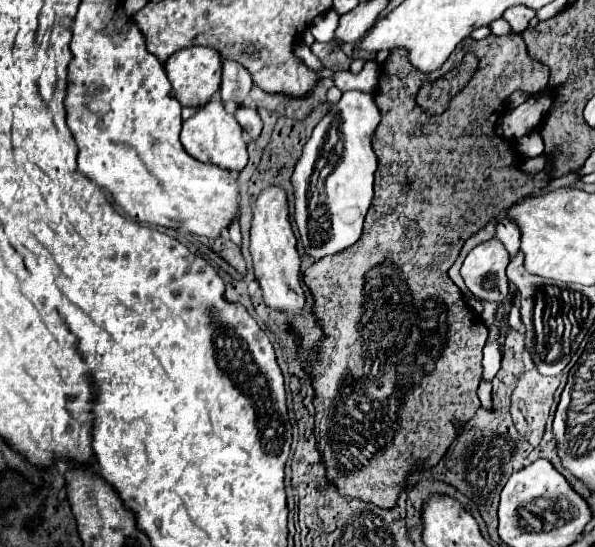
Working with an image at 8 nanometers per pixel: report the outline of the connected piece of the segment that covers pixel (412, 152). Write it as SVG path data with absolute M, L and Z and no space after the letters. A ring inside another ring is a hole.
M511 34L511 36L489 36L485 40L473 40L473 38L467 38L463 40L455 52L451 54L451 58L435 72L431 74L423 74L419 70L415 70L407 56L405 56L405 50L393 50L389 54L389 58L385 60L385 64L381 66L381 80L379 80L379 90L375 94L375 104L379 106L381 110L381 124L375 132L375 138L373 138L373 148L375 148L375 154L379 158L379 168L375 172L375 196L373 196L373 202L371 202L371 208L367 212L367 218L365 218L365 226L363 226L363 236L357 244L353 244L351 248L347 248L345 252L337 252L335 256L325 256L321 258L319 262L315 262L311 268L305 270L305 284L309 286L311 294L315 296L317 300L317 316L321 318L323 322L323 332L325 332L325 340L321 342L321 350L323 350L323 356L319 360L319 366L315 364L305 364L307 360L307 354L305 352L299 352L299 360L303 364L303 368L307 368L311 374L313 374L313 388L317 392L313 404L315 404L315 434L317 434L317 448L323 456L323 464L327 466L327 478L339 488L339 492L343 496L351 496L351 498L361 498L361 500L367 500L367 502L373 502L381 508L393 508L397 498L399 498L399 492L401 492L401 482L405 478L405 474L409 472L409 468L417 462L417 460L425 460L427 466L435 466L445 450L451 446L451 442L457 438L457 428L465 426L473 416L475 412L479 410L481 402L477 398L477 386L479 386L479 376L483 372L483 366L481 366L481 360L483 360L483 346L485 346L485 340L487 340L487 326L483 322L481 316L475 316L469 312L467 308L467 302L463 300L463 292L461 288L457 288L457 284L449 278L449 268L455 264L463 244L467 238L475 236L481 228L485 228L491 220L495 220L503 210L507 210L515 200L519 200L519 196L527 196L529 192L535 192L539 188L545 188L549 186L551 182L551 166L549 166L549 160L551 156L547 156L547 166L537 172L537 174L527 174L527 172L521 172L521 162L523 162L523 156L519 156L519 152L515 150L515 142L511 140L503 140L499 134L497 134L497 122L501 120L501 116L505 114L507 110L507 98L509 94L521 90L525 94L539 94L541 90L547 88L547 80L549 80L549 68L537 60L531 60L531 56L527 54L525 50L525 44L523 44L523 38L519 34ZM467 52L473 52L479 60L479 66L477 66L477 72L475 76L471 78L471 82L467 84L467 88L463 92L459 92L449 108L433 118L433 116L427 116L427 112L423 112L417 102L415 102L415 96L419 92L419 88L427 82L435 82L439 76L451 72L451 68L455 68L455 64L467 54ZM399 186L407 186L405 192L399 190Z

